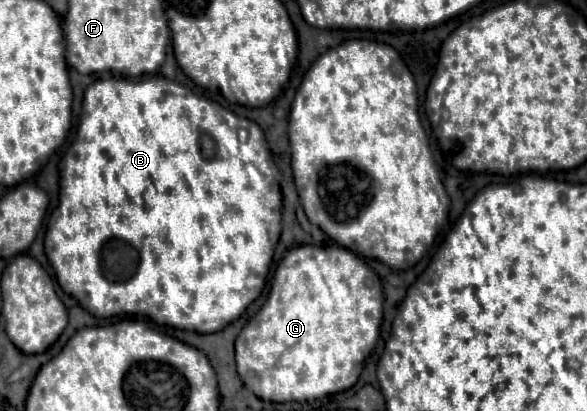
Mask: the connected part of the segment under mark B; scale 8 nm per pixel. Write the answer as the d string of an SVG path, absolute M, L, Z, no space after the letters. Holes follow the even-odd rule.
M146 76L146 78L140 78L140 80L128 80L128 78L108 78L108 80L98 80L98 84L90 84L84 92L84 100L82 100L82 120L80 120L80 126L78 126L78 132L76 132L76 140L74 144L68 148L62 164L60 164L60 204L58 208L52 212L50 220L48 220L48 232L46 232L46 238L44 238L44 246L46 246L46 256L56 272L56 278L58 278L58 284L62 286L62 290L70 296L74 296L82 308L86 308L90 314L94 316L100 316L100 318L110 318L118 315L130 315L130 316L143 316L143 318L150 319L156 324L164 324L164 326L172 326L172 328L182 328L182 330L192 330L192 332L198 332L198 334L212 334L212 332L220 332L224 330L230 322L234 322L236 318L242 316L242 312L248 308L248 304L252 304L260 294L262 294L262 288L266 284L266 276L268 276L268 270L270 270L270 262L272 262L272 256L274 256L274 246L280 238L280 208L282 208L282 194L280 194L280 180L281 174L272 160L272 154L270 154L270 148L268 148L268 142L264 138L264 132L260 130L260 126L256 122L250 121L247 118L243 118L234 112L216 104L216 102L195 93L190 88L180 86L168 78L162 78L162 76ZM208 136L212 140L212 148L214 148L214 154L210 158L204 158L202 154L202 138Z

